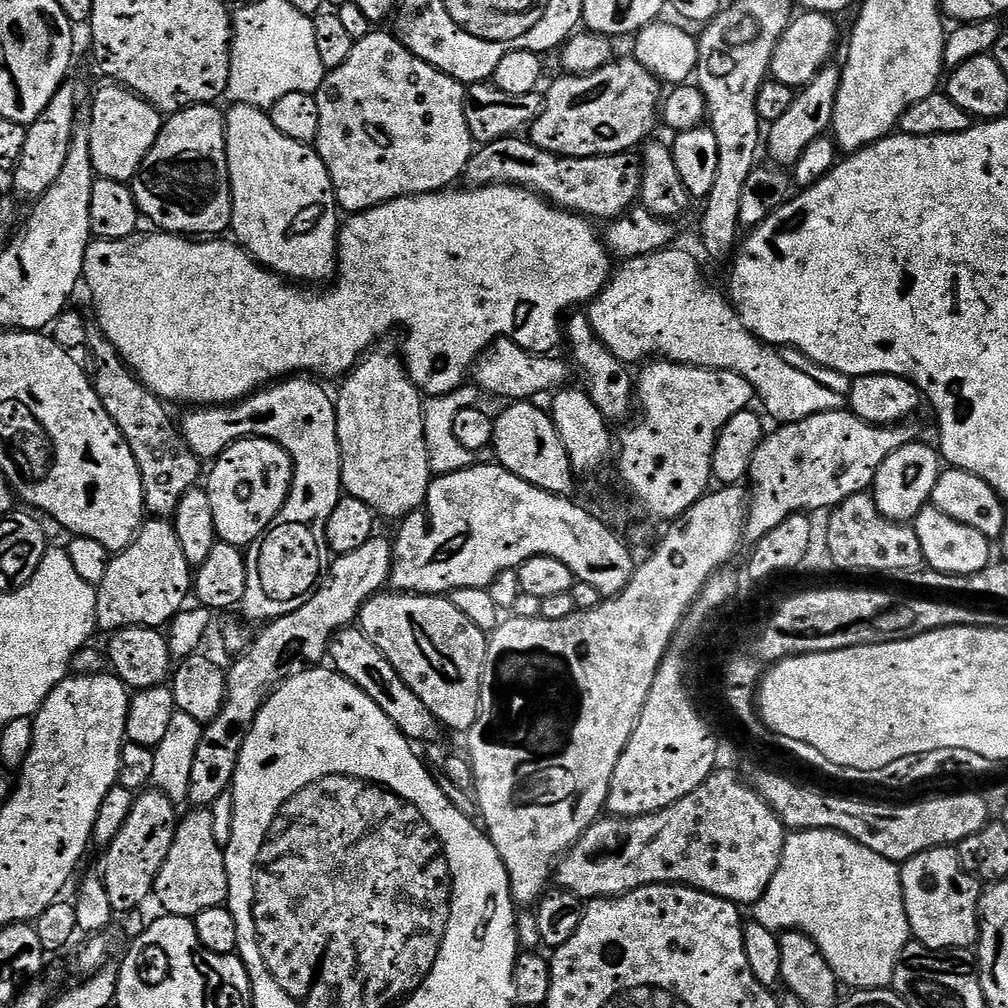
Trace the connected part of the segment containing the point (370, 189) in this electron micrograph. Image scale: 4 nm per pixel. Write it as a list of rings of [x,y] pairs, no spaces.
[[[373,30],[366,38],[355,41],[346,62],[325,75],[322,86],[314,95],[318,102],[318,138],[314,147],[330,174],[330,182],[334,186],[337,205],[345,213],[365,212],[403,196],[442,192],[449,186],[455,185],[463,177],[464,168],[474,151],[474,141],[468,129],[466,114],[464,113],[465,85],[454,79],[454,77],[447,76],[445,72],[439,72],[437,68],[430,66],[422,58],[418,58],[403,42],[397,40],[391,31],[380,32],[380,30]]]

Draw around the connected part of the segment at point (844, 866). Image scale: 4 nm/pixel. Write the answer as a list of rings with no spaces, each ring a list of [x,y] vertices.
[[[825,828],[796,830],[784,837],[784,849],[778,870],[766,886],[766,894],[751,905],[751,919],[775,932],[801,932],[811,938],[826,954],[830,970],[834,970],[841,985],[852,990],[888,988],[898,966],[902,950],[913,939],[912,927],[904,905],[904,891],[900,881],[901,865],[894,860],[874,854],[854,838]]]

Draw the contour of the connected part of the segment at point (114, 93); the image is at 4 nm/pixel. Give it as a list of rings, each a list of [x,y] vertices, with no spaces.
[[[115,82],[105,85],[105,88],[97,90],[96,98],[90,105],[90,158],[97,177],[128,184],[136,179],[146,154],[154,146],[162,116],[155,106],[128,88]]]

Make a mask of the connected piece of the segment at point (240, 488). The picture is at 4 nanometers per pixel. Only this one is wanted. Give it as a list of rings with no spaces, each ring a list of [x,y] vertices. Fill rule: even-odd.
[[[245,438],[236,440],[226,451],[221,452],[211,468],[212,473],[209,476],[207,473],[206,476],[206,491],[210,498],[210,506],[214,506],[214,526],[217,537],[223,543],[233,544],[234,547],[241,550],[255,545],[260,537],[272,527],[276,516],[286,502],[288,491],[292,489],[292,459],[290,454],[286,454],[286,450],[282,446],[278,446],[273,440]]]

